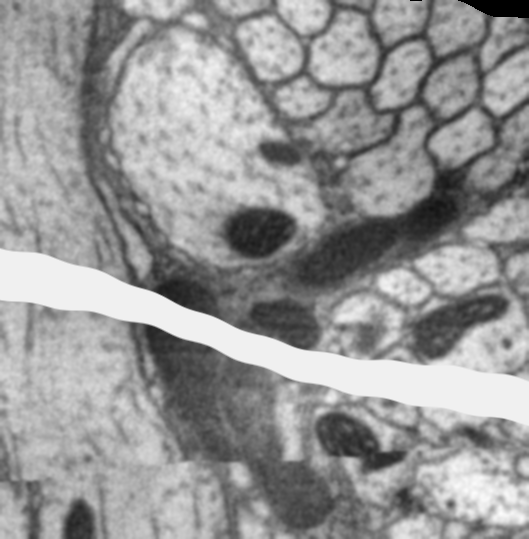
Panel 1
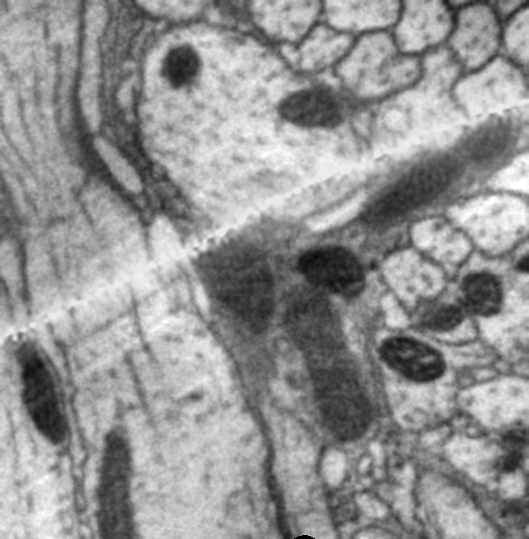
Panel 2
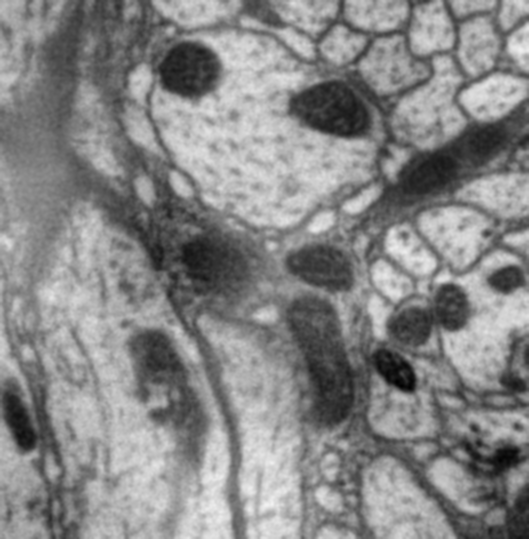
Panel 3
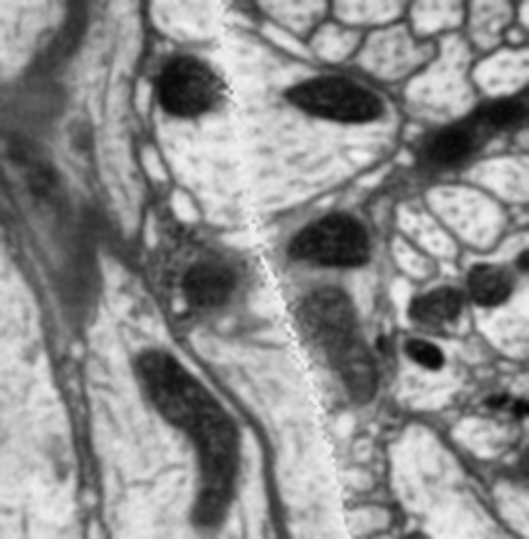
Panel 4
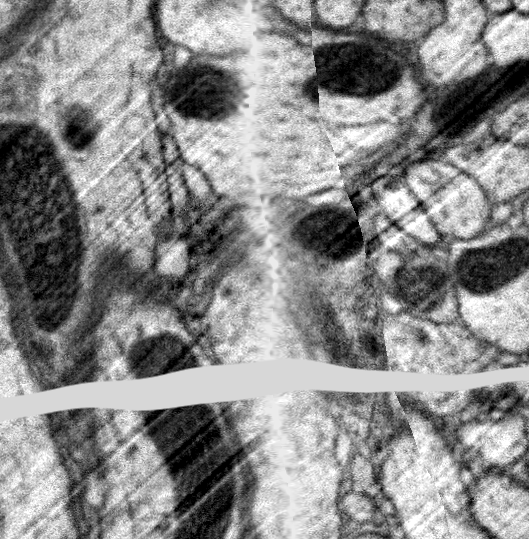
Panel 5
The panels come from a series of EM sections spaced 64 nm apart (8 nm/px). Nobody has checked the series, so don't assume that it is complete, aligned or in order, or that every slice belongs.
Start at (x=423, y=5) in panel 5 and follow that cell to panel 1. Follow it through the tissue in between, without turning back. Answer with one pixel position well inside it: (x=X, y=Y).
(x=350, y=127)

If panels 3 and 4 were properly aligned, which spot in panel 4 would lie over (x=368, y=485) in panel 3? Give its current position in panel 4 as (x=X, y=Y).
(x=397, y=460)

